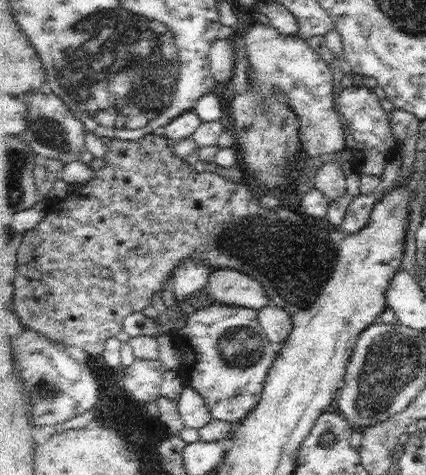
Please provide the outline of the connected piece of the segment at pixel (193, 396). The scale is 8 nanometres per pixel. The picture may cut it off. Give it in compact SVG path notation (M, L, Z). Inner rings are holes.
M193 386L185 387L179 404L180 413L188 427L200 430L214 419L206 398Z

